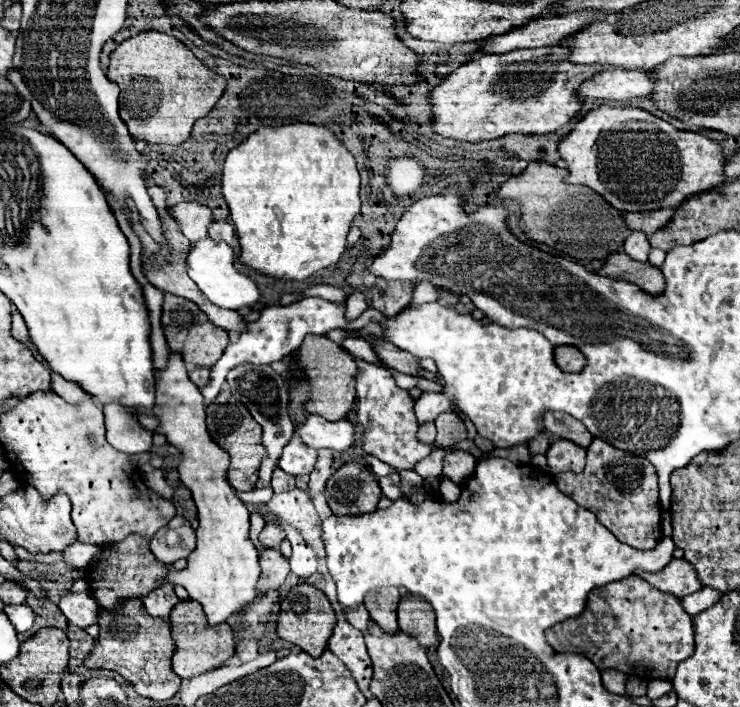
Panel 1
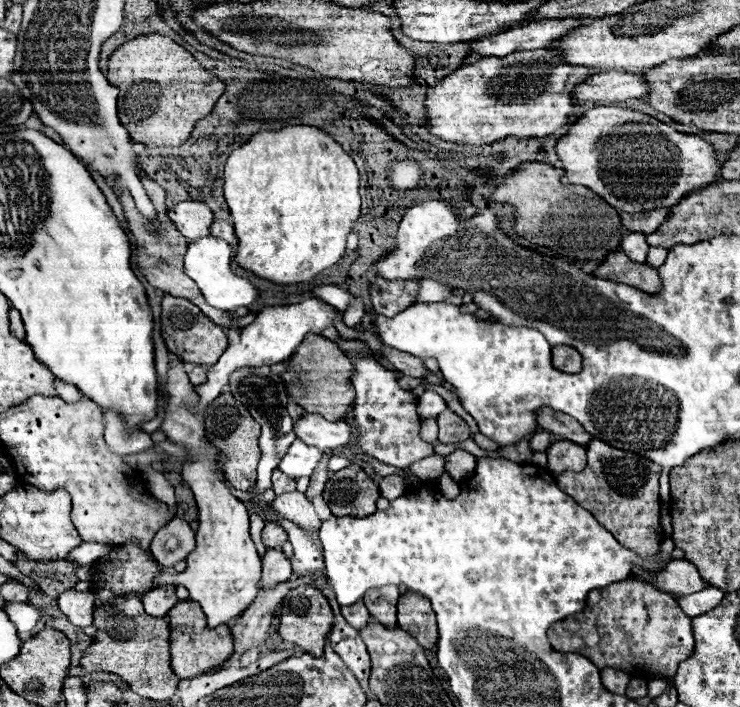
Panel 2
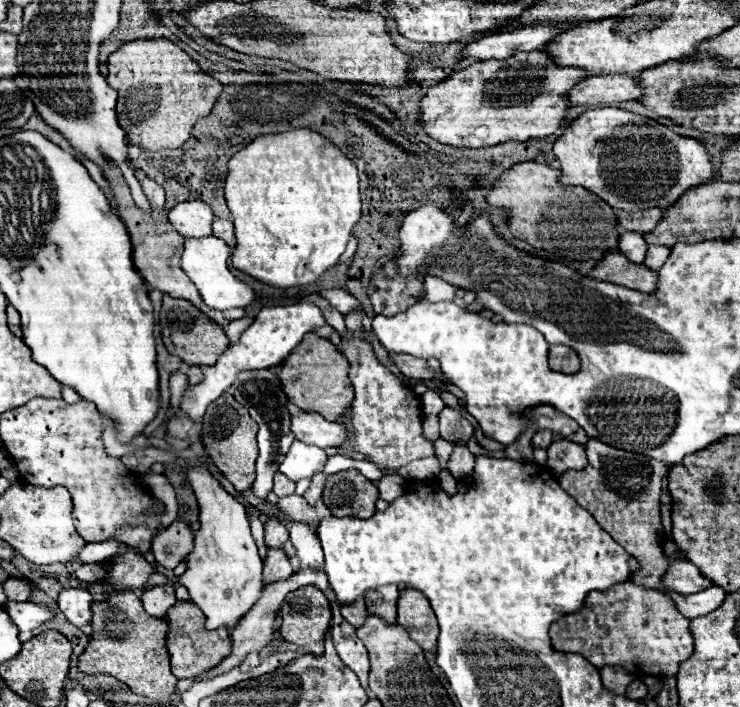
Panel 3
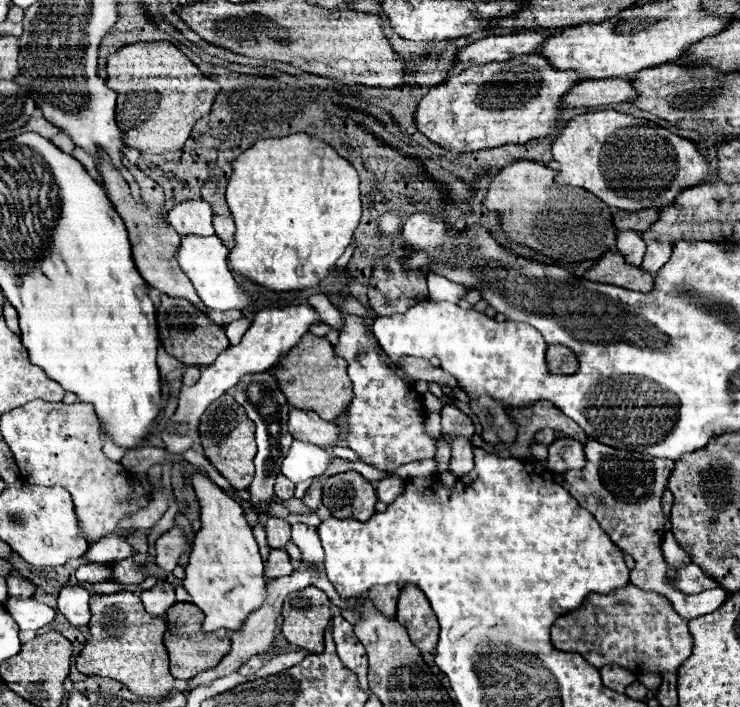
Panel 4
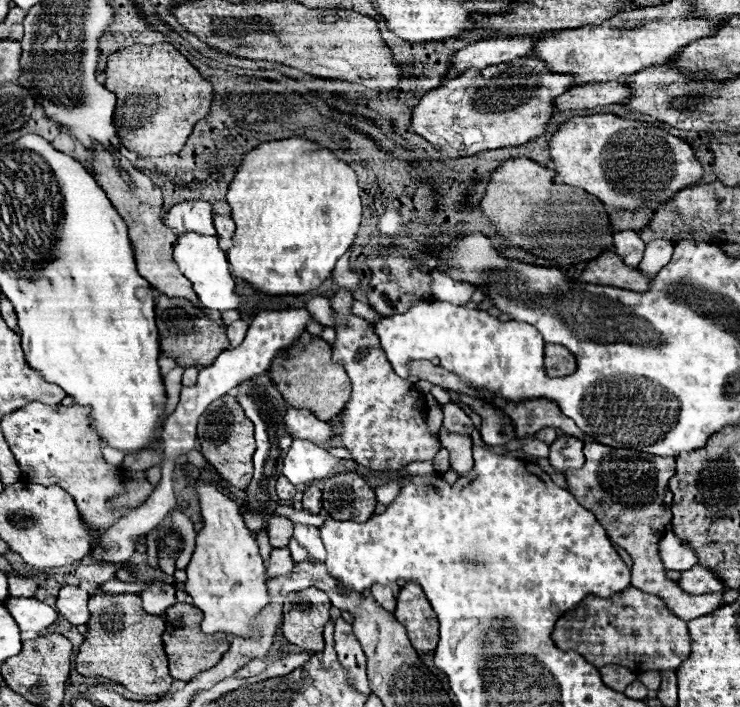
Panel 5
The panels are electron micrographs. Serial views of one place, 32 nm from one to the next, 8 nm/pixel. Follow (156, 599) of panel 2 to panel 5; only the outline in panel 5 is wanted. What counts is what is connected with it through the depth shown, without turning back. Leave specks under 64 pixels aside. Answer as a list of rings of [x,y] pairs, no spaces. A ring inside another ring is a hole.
[[[154,582],[150,588],[140,592],[144,610],[154,616],[162,616],[176,602],[176,588],[172,584]]]

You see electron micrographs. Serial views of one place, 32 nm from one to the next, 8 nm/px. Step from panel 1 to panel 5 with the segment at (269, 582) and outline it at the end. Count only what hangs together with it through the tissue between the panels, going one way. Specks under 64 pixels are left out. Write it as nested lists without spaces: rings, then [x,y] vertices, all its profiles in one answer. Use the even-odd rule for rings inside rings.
[[[280,548],[280,550],[272,550],[270,560],[266,564],[266,576],[268,578],[276,578],[280,574],[290,574],[294,568],[294,562],[290,558],[288,548]]]

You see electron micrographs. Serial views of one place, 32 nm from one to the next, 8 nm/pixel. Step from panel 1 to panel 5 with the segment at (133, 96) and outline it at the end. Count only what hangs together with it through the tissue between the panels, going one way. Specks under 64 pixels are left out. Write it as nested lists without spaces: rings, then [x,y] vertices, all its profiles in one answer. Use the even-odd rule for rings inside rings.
[[[164,44],[162,48],[128,46],[110,54],[104,84],[118,98],[114,124],[120,130],[120,142],[140,156],[180,152],[194,124],[210,112],[214,96],[214,84],[204,80],[172,44]]]

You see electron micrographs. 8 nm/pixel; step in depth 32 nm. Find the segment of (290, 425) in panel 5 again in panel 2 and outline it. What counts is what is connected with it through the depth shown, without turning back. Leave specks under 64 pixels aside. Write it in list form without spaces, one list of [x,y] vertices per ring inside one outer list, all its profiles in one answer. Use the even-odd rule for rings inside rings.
[[[304,414],[294,422],[296,436],[308,446],[320,450],[342,450],[352,442],[352,428],[348,422],[328,422],[318,414]]]

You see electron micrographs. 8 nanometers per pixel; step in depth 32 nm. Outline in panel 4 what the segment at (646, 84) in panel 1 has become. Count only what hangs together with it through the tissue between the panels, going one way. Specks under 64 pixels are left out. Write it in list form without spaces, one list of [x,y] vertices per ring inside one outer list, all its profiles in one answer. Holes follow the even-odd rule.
[[[602,78],[576,84],[566,96],[562,96],[564,108],[598,106],[612,102],[632,102],[638,96],[632,80],[626,78]]]

